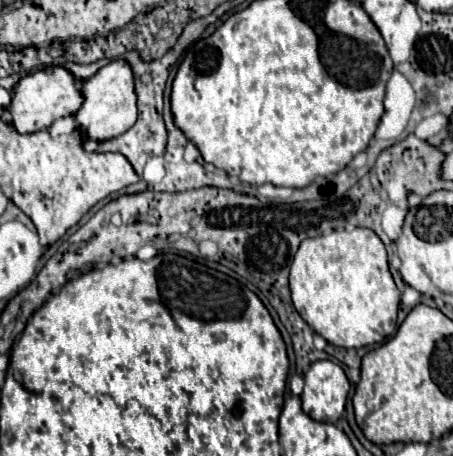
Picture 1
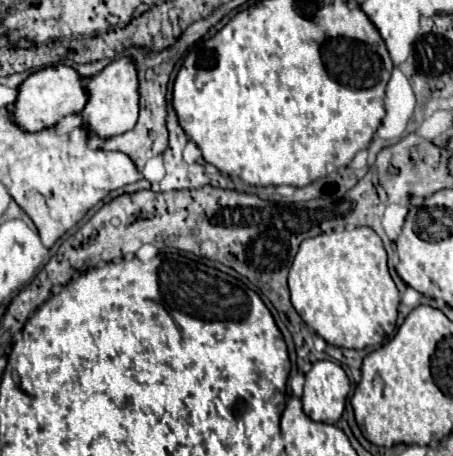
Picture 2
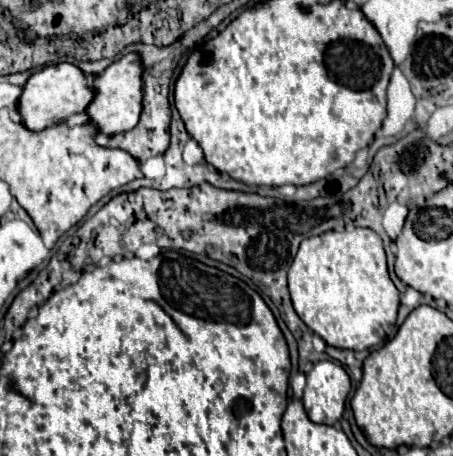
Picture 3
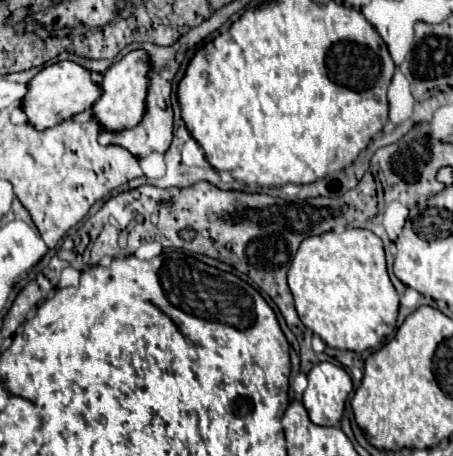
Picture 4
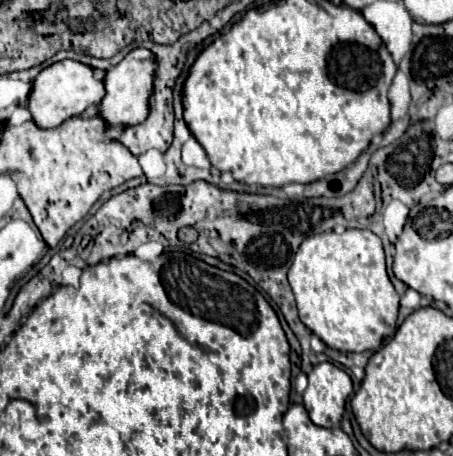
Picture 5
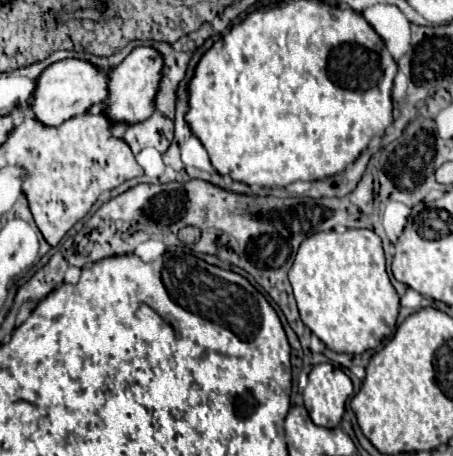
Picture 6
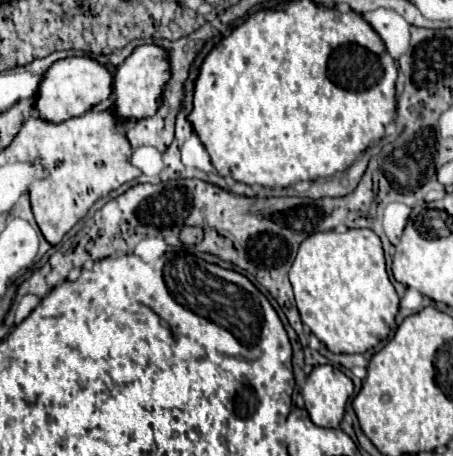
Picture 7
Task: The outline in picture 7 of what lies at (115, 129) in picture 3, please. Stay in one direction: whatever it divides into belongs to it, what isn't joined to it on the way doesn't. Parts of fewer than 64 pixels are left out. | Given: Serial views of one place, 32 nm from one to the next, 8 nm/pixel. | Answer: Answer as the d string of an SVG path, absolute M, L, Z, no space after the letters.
M144 44L134 48L134 52L114 70L112 76L112 94L116 96L114 104L112 104L112 114L118 120L142 120L142 118L150 118L156 114L156 110L162 104L162 92L164 92L164 84L170 78L170 66L168 66L168 58L166 52L162 48L158 48L156 44Z

